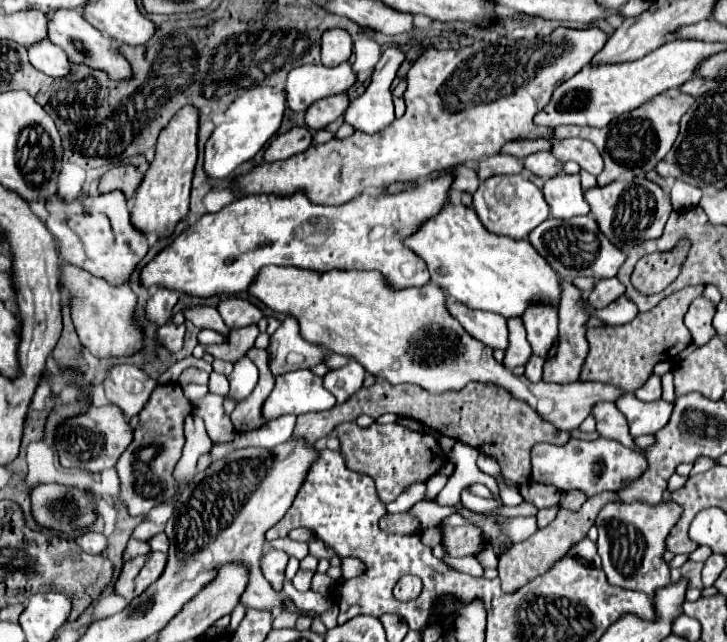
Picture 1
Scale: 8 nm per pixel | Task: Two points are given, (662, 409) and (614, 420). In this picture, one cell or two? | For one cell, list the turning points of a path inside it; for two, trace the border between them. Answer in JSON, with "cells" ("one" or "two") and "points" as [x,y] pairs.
{"cells":"two","points":[[615,402],[617,409],[625,415],[628,425],[630,425],[630,435],[635,438]]}

